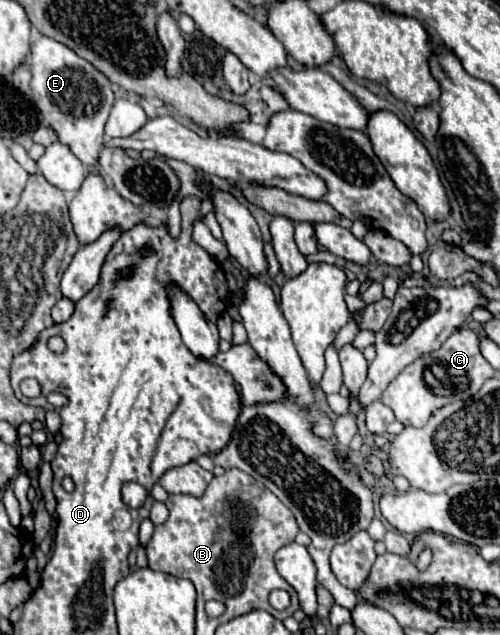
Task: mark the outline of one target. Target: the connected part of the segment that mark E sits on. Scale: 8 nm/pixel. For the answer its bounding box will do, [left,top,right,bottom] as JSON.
[32,36,114,170]

